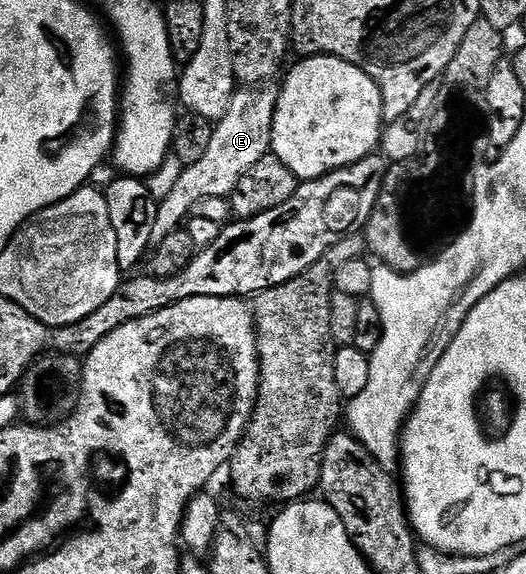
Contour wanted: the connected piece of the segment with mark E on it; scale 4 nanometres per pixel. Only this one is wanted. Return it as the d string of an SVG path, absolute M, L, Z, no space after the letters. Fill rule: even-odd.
M274 85L237 88L231 104L228 105L228 111L214 127L214 136L210 146L205 150L204 157L196 165L183 167L180 181L176 181L172 193L168 193L168 197L159 202L155 240L161 241L168 233L179 230L191 218L195 205L201 199L230 196L236 189L236 181L240 181L240 177L244 177L244 173L248 173L248 169L252 169L256 161L271 154L270 138L278 104L278 92L279 88Z

